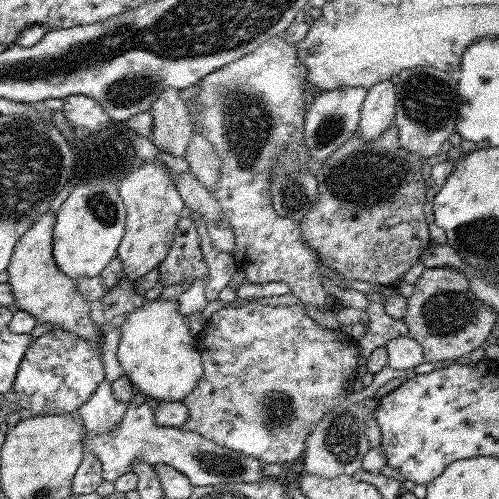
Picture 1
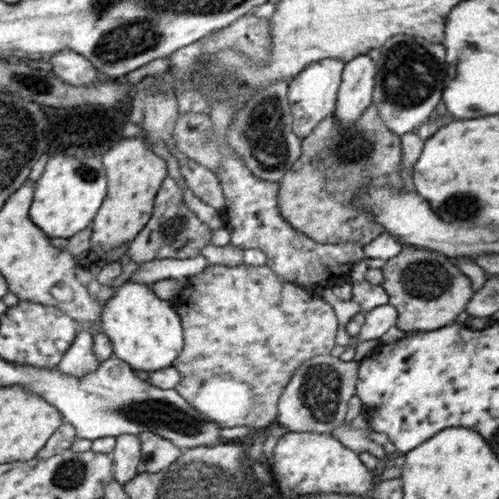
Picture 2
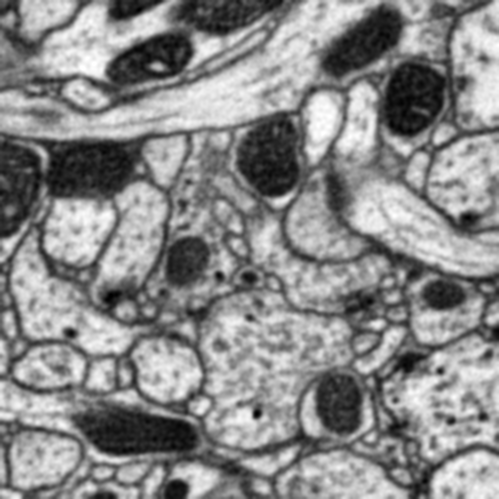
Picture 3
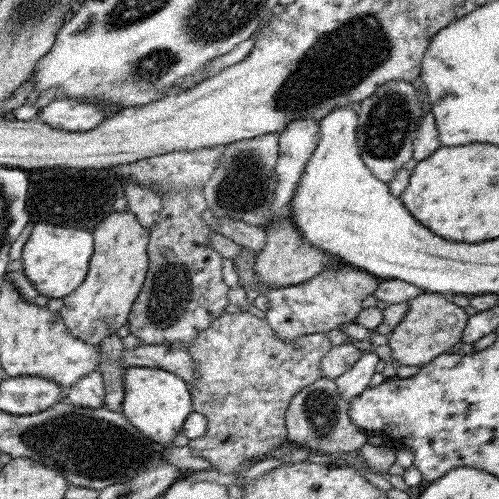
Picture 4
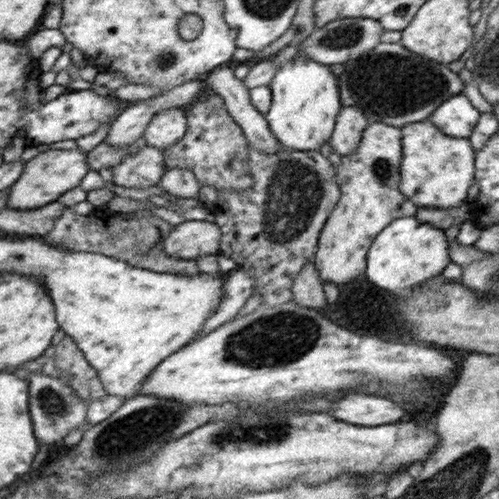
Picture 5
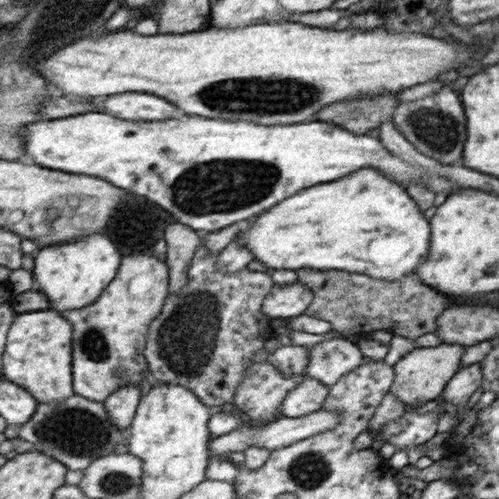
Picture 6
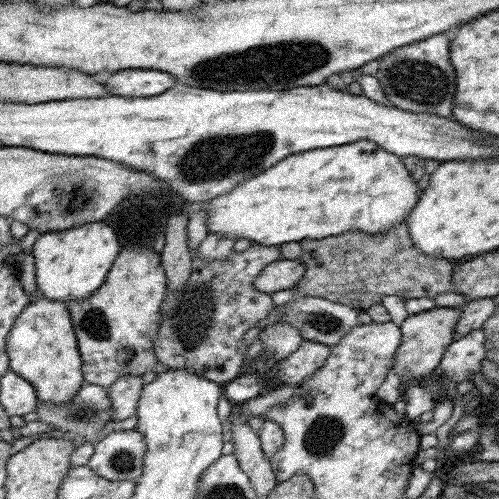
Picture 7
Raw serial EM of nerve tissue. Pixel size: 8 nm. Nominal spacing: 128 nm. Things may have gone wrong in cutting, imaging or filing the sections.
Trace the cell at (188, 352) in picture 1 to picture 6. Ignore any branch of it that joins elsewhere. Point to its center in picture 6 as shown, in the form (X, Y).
(170, 434)

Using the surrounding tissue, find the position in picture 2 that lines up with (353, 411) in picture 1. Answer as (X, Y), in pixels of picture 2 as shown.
(329, 377)

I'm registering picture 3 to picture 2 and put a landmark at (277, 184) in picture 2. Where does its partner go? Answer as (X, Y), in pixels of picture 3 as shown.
(288, 206)

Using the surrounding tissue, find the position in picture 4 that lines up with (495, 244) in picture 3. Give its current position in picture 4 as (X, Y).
(475, 259)

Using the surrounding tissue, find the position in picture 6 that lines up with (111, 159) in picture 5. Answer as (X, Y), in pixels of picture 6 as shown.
(366, 380)

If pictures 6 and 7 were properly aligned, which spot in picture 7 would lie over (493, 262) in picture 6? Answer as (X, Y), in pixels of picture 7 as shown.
(491, 218)

